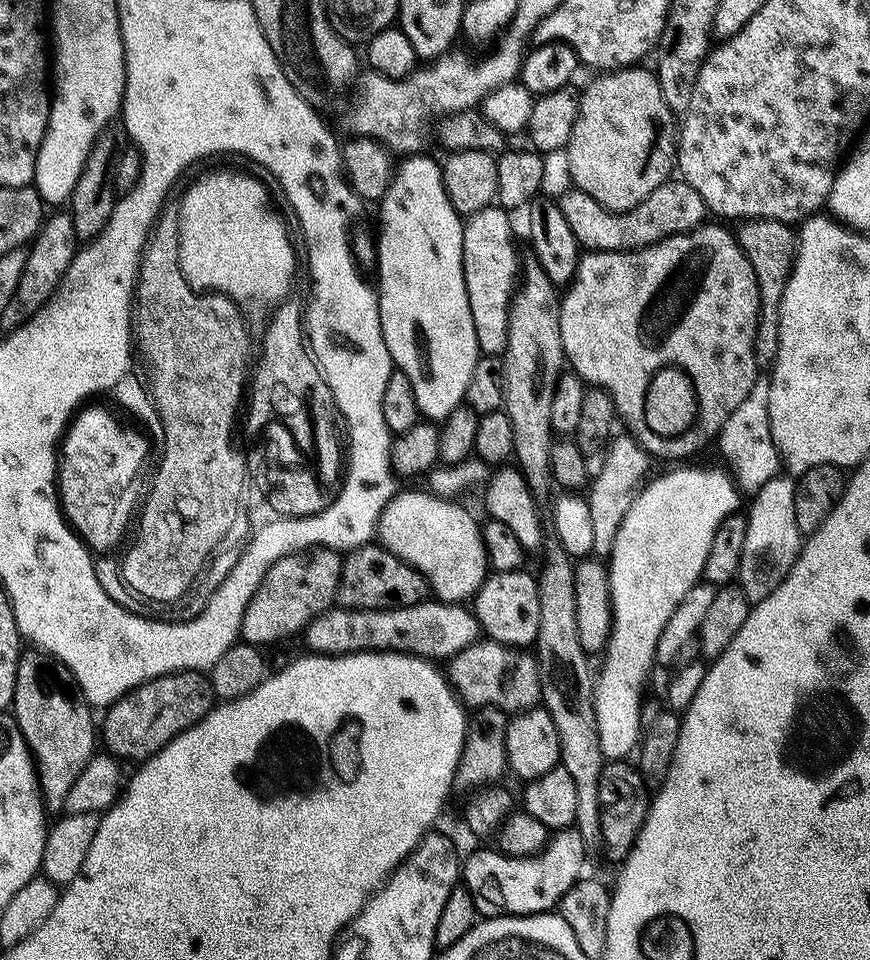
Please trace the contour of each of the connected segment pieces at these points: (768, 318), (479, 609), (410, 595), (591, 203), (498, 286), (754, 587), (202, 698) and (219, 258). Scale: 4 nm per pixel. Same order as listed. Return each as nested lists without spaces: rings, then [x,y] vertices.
[[[745,220],[738,228],[740,245],[746,258],[750,258],[750,266],[754,266],[754,278],[758,278],[760,325],[756,331],[756,358],[761,365],[771,365],[776,359],[780,303],[785,279],[792,272],[792,262],[796,258],[796,237],[797,233],[781,220]]]
[[[528,570],[514,572],[493,571],[474,597],[474,613],[480,623],[483,635],[511,648],[527,649],[535,645],[540,621],[540,586],[535,575]]]
[[[379,542],[361,544],[359,548],[351,549],[344,556],[342,574],[338,582],[335,603],[342,608],[375,608],[406,607],[412,603],[422,603],[429,599],[430,589],[428,579],[415,568],[395,556]]]
[[[669,178],[662,182],[638,206],[625,212],[610,212],[597,200],[590,198],[582,189],[572,186],[558,197],[562,214],[570,222],[576,241],[585,249],[598,252],[632,252],[636,248],[645,248],[657,244],[668,236],[677,236],[679,232],[690,232],[705,223],[709,215],[702,194],[694,190],[683,178]]]
[[[489,206],[464,220],[462,266],[466,298],[470,302],[470,318],[474,318],[476,347],[486,356],[500,356],[504,351],[512,296],[516,293],[522,271],[522,256],[516,253],[512,220],[508,216],[511,215],[505,209]]]
[[[777,474],[759,488],[751,497],[752,505],[746,509],[748,525],[746,526],[745,545],[742,546],[741,566],[738,575],[739,588],[751,602],[769,596],[790,574],[794,562],[802,547],[802,536],[796,528],[794,518],[793,477]]]
[[[203,671],[171,672],[131,688],[121,700],[107,705],[98,736],[109,753],[121,762],[143,762],[158,754],[171,740],[194,726],[214,707],[209,677]]]
[[[208,172],[196,180],[178,200],[178,263],[180,273],[195,292],[220,292],[243,308],[275,309],[282,300],[289,299],[292,275],[296,272],[296,252],[288,237],[288,228],[276,212],[268,209],[270,193],[244,172]]]

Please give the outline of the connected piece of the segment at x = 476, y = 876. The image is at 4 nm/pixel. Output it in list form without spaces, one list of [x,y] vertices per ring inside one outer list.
[[[571,826],[553,831],[547,846],[533,856],[507,856],[492,848],[480,848],[466,856],[462,864],[463,887],[469,888],[477,901],[484,903],[485,900],[490,907],[496,908],[492,910],[497,913],[534,916],[551,913],[566,890],[581,883],[590,844]]]

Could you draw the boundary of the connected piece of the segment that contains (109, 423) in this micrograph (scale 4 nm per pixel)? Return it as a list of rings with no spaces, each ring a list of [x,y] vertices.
[[[89,398],[82,402],[72,404],[68,408],[68,416],[64,416],[64,424],[60,424],[60,432],[56,432],[56,440],[52,440],[52,504],[56,504],[56,516],[60,516],[60,524],[64,524],[64,532],[80,544],[80,552],[88,556],[88,560],[123,560],[126,542],[135,537],[136,530],[141,527],[140,507],[143,506],[150,492],[155,487],[158,479],[158,466],[162,462],[162,437],[159,431],[148,432],[131,432],[130,429],[124,428],[132,420],[132,404],[128,400],[104,400],[108,398]]]

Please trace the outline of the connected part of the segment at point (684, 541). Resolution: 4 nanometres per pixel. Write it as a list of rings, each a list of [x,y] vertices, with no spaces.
[[[676,466],[673,472],[664,472],[660,477],[649,479],[647,483],[641,487],[640,492],[634,498],[634,502],[630,506],[630,510],[626,514],[626,518],[622,518],[622,526],[618,530],[618,538],[614,538],[614,546],[612,547],[612,555],[610,557],[610,586],[612,587],[612,637],[608,640],[608,646],[603,653],[604,665],[598,668],[598,675],[595,677],[596,685],[596,721],[598,722],[598,738],[600,745],[604,751],[605,757],[609,761],[624,760],[633,755],[634,749],[642,740],[642,724],[640,728],[640,703],[644,700],[644,683],[648,680],[652,668],[656,664],[656,643],[658,642],[658,634],[662,634],[662,626],[666,626],[670,614],[674,614],[674,610],[678,606],[678,602],[682,602],[682,598],[686,598],[689,590],[695,584],[701,583],[704,567],[706,566],[707,555],[710,554],[711,543],[714,541],[715,532],[719,530],[719,524],[732,513],[737,511],[736,492],[738,493],[738,485],[727,471],[724,472],[720,468],[680,468],[684,466]]]

